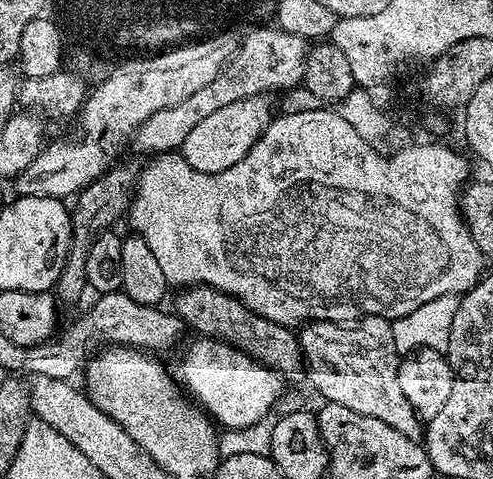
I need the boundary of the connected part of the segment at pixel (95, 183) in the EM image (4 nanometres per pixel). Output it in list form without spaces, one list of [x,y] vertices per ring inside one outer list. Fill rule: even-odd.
[[[121,163],[110,166],[97,179],[91,181],[78,191],[71,203],[71,249],[67,253],[67,261],[63,265],[63,273],[55,288],[55,295],[62,304],[73,303],[84,291],[87,291],[87,255],[101,234],[114,226],[117,218],[124,216],[129,210],[139,174],[138,164]]]

